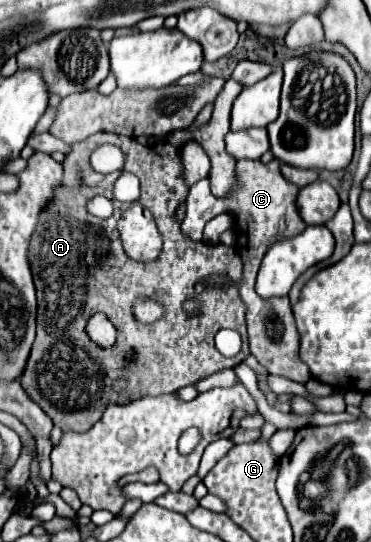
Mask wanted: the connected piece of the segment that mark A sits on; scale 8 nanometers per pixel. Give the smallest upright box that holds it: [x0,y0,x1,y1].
[20,134,250,432]

